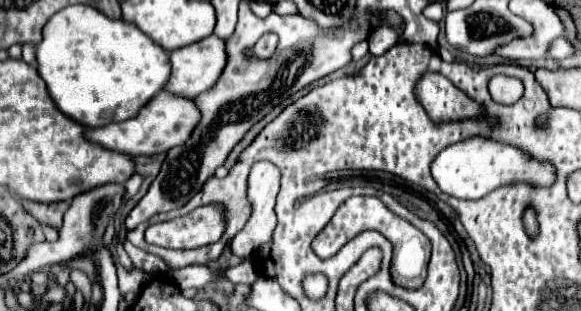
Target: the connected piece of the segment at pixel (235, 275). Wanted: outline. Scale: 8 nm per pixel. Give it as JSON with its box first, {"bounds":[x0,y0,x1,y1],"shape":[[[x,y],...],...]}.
{"bounds":[225,259,259,285],"shape":[[[245,259],[245,261],[241,261],[239,265],[229,267],[229,269],[225,271],[225,277],[227,277],[229,281],[233,281],[233,283],[245,283],[245,285],[251,285],[259,275],[257,275],[257,271],[255,271],[253,261]]]}

